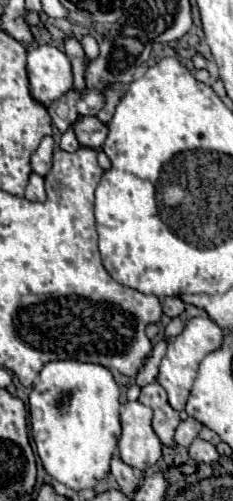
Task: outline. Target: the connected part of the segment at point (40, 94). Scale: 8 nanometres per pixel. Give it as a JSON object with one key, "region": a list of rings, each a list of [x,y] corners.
{"region":[[[41,45],[27,55],[29,89],[35,101],[49,107],[73,85],[69,57],[51,45]]]}

